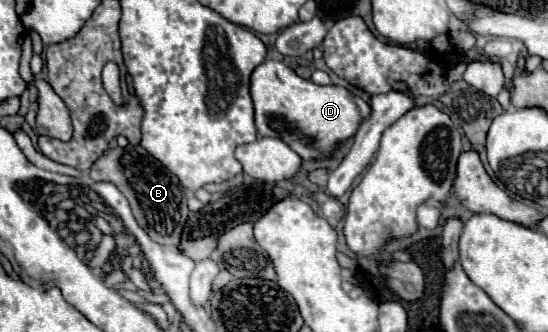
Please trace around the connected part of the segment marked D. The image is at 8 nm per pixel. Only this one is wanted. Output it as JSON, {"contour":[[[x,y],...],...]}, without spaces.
{"contour":[[[267,60],[251,74],[251,98],[255,104],[255,126],[261,136],[285,140],[303,160],[331,158],[339,144],[353,138],[371,106],[361,96],[343,86],[319,86],[313,80],[297,76],[289,66]]]}

